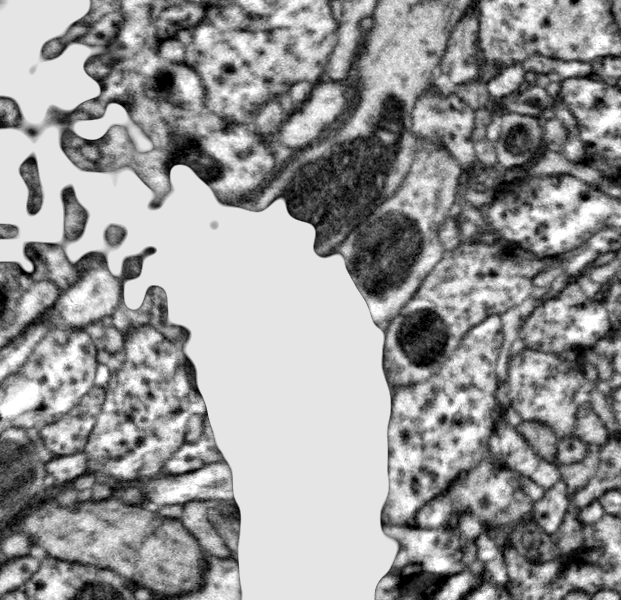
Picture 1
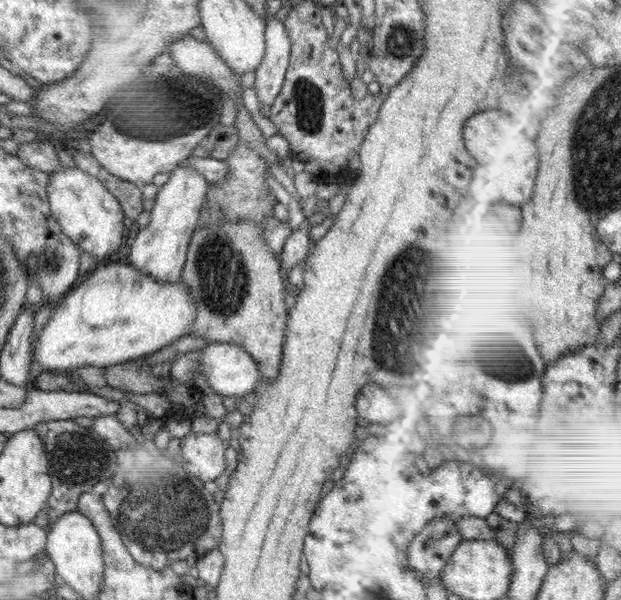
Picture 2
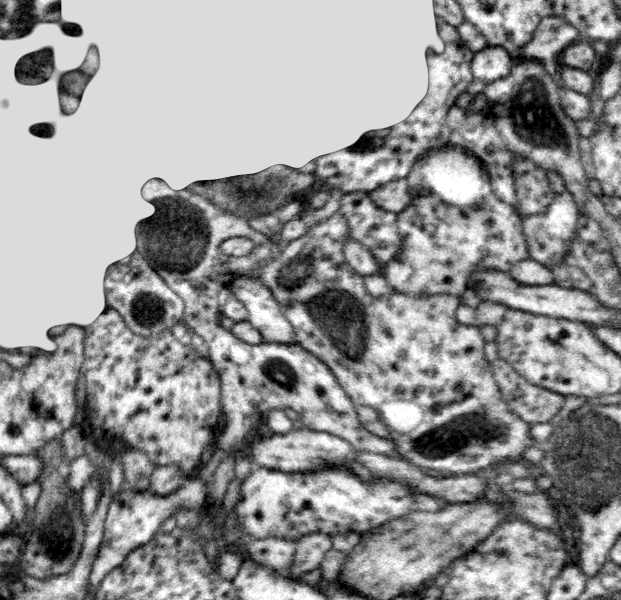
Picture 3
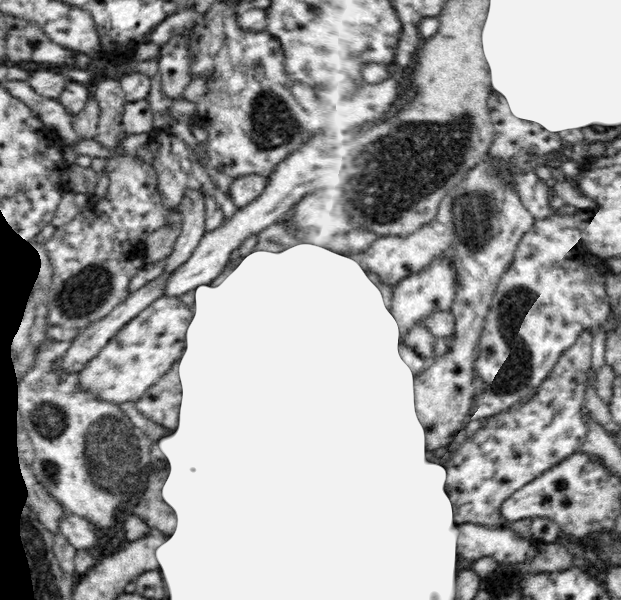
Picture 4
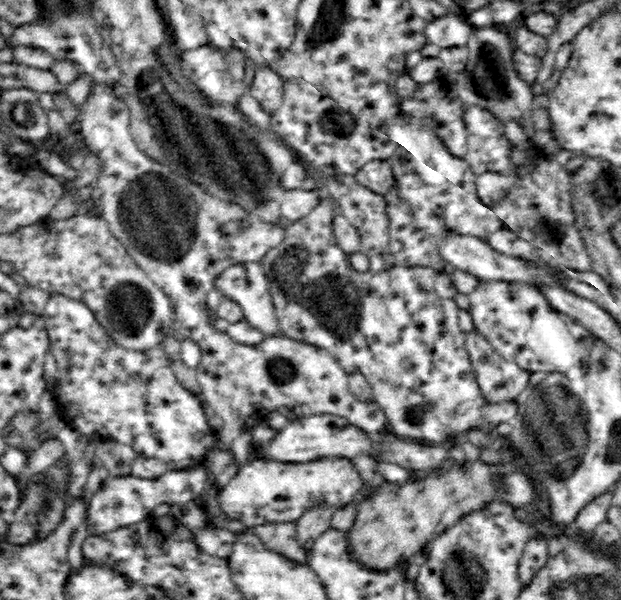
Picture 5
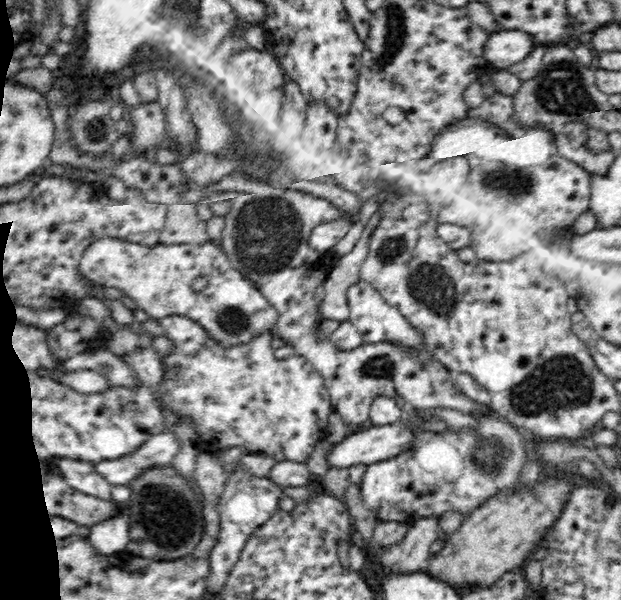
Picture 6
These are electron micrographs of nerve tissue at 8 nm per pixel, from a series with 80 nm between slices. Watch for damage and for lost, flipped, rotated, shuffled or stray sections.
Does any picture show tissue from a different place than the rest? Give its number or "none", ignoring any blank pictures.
2

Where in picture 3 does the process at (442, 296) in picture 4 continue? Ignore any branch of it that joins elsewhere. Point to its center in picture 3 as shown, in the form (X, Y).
(264, 312)

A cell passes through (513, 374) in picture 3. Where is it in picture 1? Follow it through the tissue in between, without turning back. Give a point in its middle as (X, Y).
(68, 435)

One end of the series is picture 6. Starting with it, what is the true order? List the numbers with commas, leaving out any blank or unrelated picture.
6, 3, 5, 1, 4

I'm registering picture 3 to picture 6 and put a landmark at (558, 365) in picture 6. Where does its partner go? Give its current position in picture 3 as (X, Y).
(476, 409)

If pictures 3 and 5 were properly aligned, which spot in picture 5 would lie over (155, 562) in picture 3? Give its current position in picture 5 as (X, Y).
(147, 534)

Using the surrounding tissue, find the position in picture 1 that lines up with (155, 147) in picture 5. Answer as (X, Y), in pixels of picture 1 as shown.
(389, 179)

